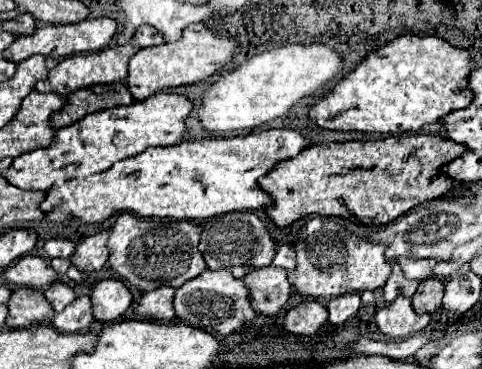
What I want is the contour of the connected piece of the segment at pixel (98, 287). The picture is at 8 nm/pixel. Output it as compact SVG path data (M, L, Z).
M100 279L90 285L90 299L96 321L114 321L130 307L132 293L120 279Z

